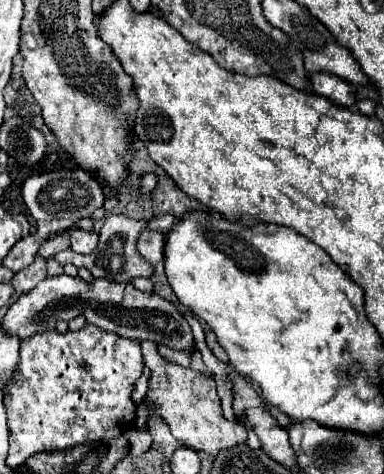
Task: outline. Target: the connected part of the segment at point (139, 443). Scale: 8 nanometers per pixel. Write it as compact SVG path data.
M128 430L126 438L130 440L130 456L140 456L148 450L148 446L152 444L152 436L148 430Z

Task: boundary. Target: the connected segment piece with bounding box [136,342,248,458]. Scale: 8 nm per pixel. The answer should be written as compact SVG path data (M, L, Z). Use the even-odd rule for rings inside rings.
M148 342L148 352L142 352L142 354L144 354L146 366L152 370L150 390L148 390L146 398L150 402L154 402L156 408L148 412L144 404L138 404L138 414L136 414L138 426L144 426L148 422L148 418L152 416L152 412L158 412L168 422L172 436L180 444L190 446L198 452L206 452L212 458L216 458L216 454L220 450L230 450L238 444L246 444L246 440L248 440L246 428L240 422L226 420L222 416L220 398L216 394L216 382L212 376L204 376L196 370L182 368L182 366L162 360L158 354L158 346L154 342Z

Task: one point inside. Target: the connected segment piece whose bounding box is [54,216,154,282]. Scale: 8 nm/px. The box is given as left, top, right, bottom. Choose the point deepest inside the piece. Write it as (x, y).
(116, 259)

